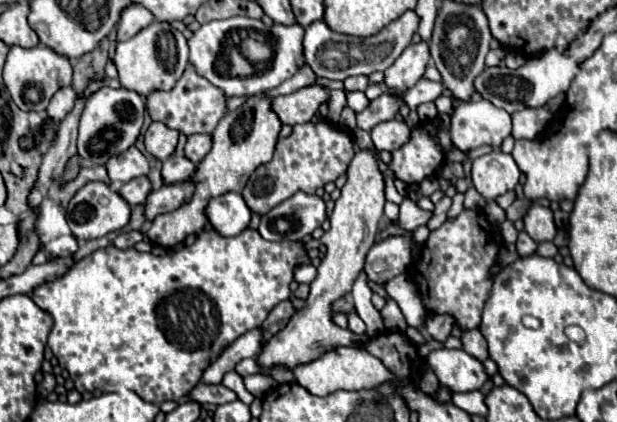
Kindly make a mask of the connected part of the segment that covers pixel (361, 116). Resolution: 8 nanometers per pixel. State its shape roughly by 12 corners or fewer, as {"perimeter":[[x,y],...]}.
{"perimeter":[[382,93],[356,113],[358,127],[370,131],[392,119],[402,97]]}

